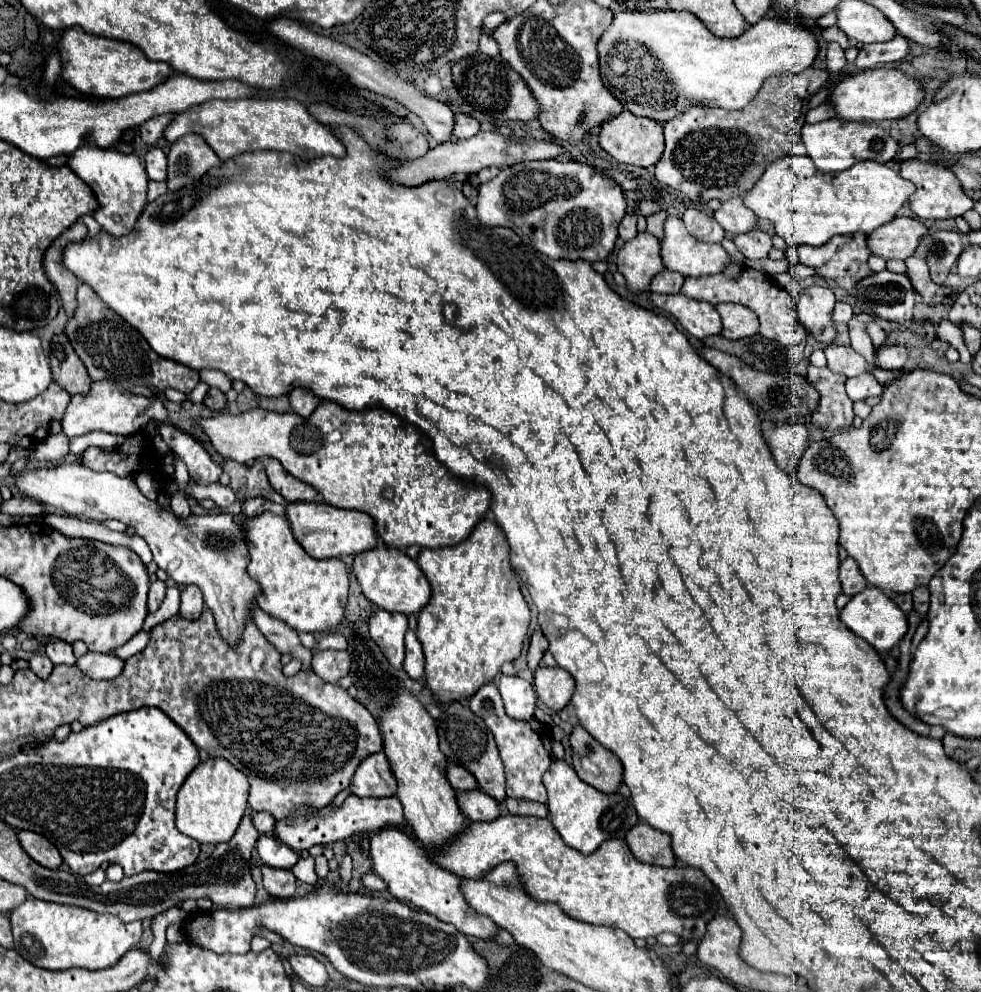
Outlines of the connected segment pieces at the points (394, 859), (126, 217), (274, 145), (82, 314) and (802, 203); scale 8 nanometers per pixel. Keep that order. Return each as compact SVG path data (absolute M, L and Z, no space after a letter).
M384 829L378 833L364 833L364 835L368 835L368 839L370 839L372 869L388 883L388 891L392 897L396 897L398 901L404 901L412 907L418 907L426 913L432 913L434 917L438 917L444 923L452 923L466 937L484 939L484 941L494 939L494 935L500 931L500 927L496 923L492 923L490 917L478 915L468 905L468 901L464 899L462 889L460 889L462 879L446 869L440 869L430 859L426 859L422 849L414 843L414 839L410 839L406 833L396 831L396 829L388 829L388 831Z
M86 143L78 147L70 157L68 165L88 187L94 191L100 207L94 211L94 219L98 225L112 237L124 237L134 227L140 211L144 211L148 199L146 199L146 183L148 175L136 155L124 155L118 149L100 149L92 143Z
M254 97L254 99L236 99L222 101L212 99L196 107L190 107L184 113L174 115L172 123L164 129L164 139L174 143L182 135L196 133L206 139L220 159L230 159L244 151L272 149L272 151L290 151L294 155L314 159L322 155L344 157L344 145L332 135L328 127L312 119L302 103L296 99L276 99L276 97Z
M80 283L78 287L78 309L74 319L66 325L66 335L94 381L114 379L122 385L148 385L156 393L162 393L168 387L190 393L200 381L200 373L196 369L160 357L132 325L128 325L112 309L104 307L104 301L100 301L86 283Z
M786 155L770 163L748 195L744 205L760 219L768 219L776 235L792 247L820 247L834 235L874 231L894 219L896 211L914 193L914 183L904 181L892 167L876 161L860 161L842 173L822 173L810 157Z

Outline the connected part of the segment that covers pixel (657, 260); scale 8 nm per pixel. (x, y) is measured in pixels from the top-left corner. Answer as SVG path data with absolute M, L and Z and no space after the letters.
M638 233L632 241L624 243L618 251L618 271L626 277L630 291L642 293L648 289L654 275L664 271L664 261L660 255L660 241L648 233Z

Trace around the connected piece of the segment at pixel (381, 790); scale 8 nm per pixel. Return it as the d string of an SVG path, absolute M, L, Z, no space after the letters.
M382 751L368 755L368 759L360 763L352 777L350 791L356 797L392 797L396 793L396 779Z

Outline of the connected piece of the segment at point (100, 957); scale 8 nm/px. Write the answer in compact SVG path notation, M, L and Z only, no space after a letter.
M32 895L10 913L14 949L36 967L62 971L70 967L106 969L130 951L142 935L142 921L122 923L116 915L100 915L88 909L40 901Z

